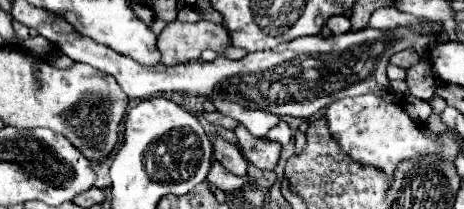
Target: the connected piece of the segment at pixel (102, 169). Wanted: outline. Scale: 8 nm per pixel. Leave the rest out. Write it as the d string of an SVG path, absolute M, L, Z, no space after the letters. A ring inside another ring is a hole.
M110 158L103 163L96 161L90 161L91 167L96 174L95 186L98 188L103 188L111 185L111 180L109 176Z

